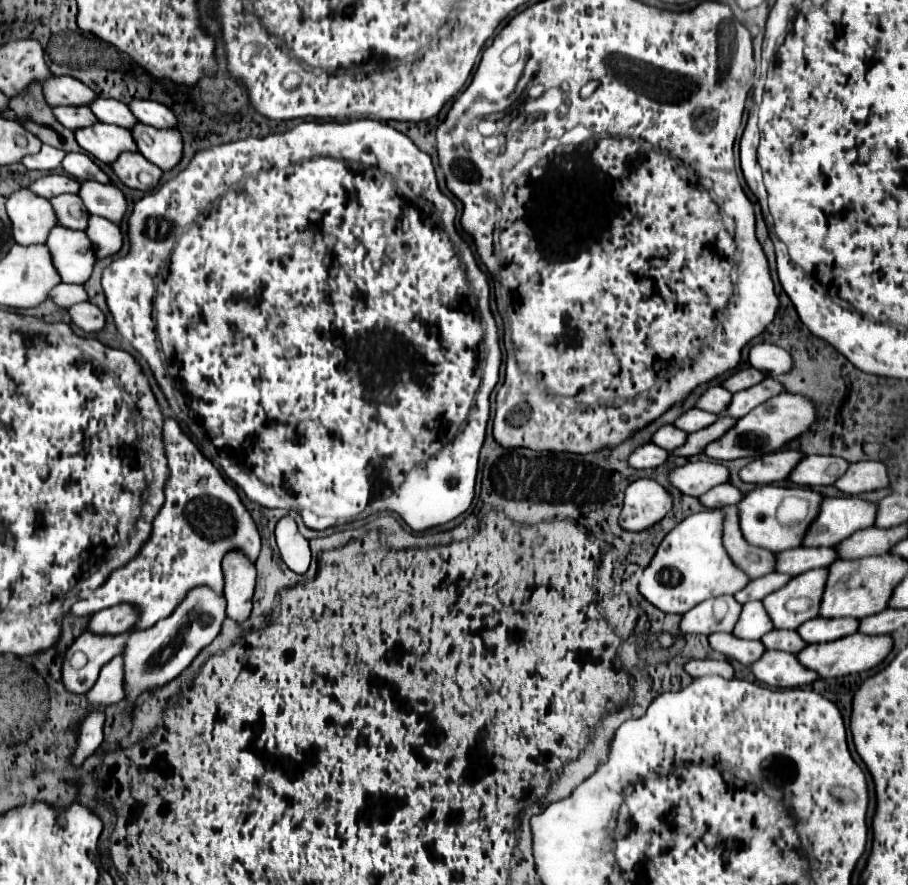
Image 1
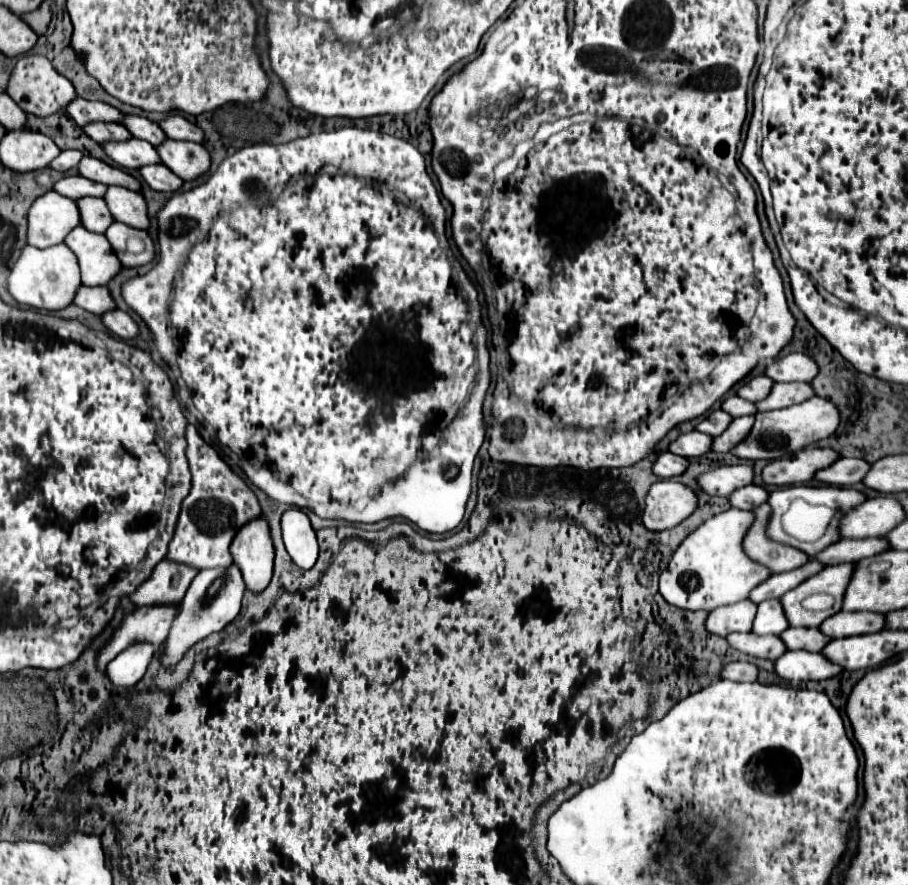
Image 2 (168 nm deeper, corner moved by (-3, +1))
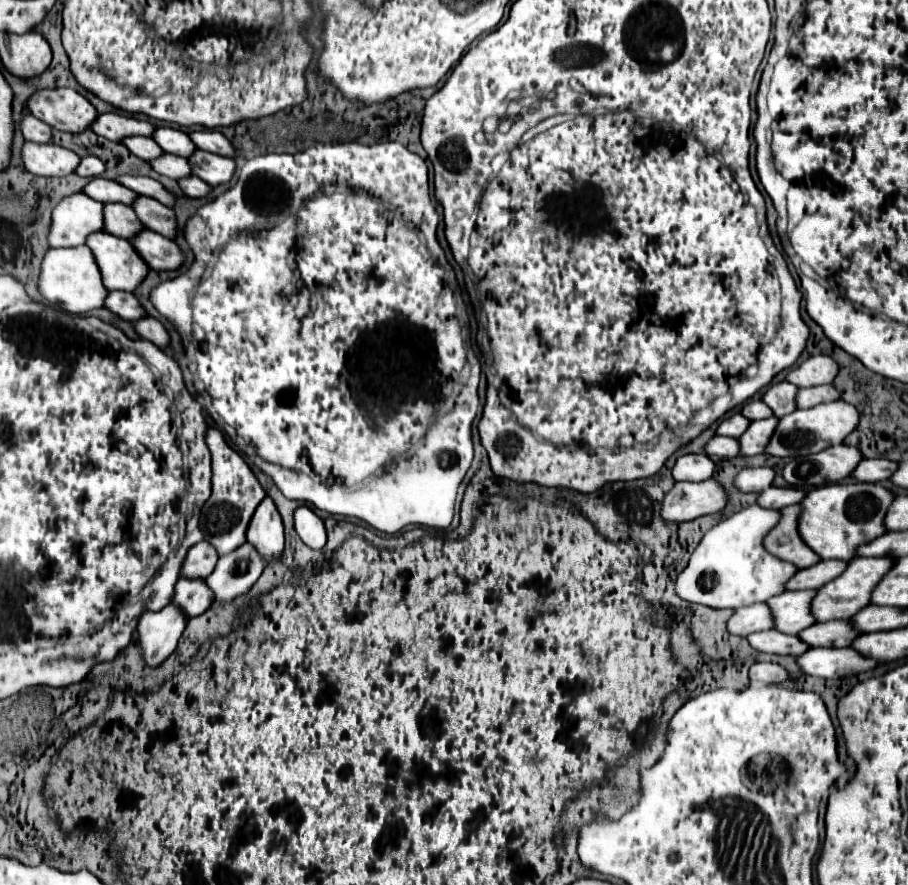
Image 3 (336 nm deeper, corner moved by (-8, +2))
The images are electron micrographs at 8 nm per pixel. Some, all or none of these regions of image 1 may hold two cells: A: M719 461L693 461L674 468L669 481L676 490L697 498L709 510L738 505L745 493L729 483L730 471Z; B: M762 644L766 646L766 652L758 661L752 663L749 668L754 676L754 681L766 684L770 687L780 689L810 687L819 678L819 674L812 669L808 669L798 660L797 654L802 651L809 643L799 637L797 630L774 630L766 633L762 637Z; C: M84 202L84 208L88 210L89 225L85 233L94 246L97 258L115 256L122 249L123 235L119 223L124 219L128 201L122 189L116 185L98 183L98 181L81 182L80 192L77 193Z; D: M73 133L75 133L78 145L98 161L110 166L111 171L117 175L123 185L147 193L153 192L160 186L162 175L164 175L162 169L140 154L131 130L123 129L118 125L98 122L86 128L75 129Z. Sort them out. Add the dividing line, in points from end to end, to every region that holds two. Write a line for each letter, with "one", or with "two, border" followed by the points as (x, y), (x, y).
A: two, border (728, 483), (718, 484), (697, 498)
B: two, border (766, 650), (777, 649), (796, 654)
C: two, border (90, 216), (92, 214), (103, 216), (117, 224)
D: two, border (138, 152), (122, 152), (111, 166)

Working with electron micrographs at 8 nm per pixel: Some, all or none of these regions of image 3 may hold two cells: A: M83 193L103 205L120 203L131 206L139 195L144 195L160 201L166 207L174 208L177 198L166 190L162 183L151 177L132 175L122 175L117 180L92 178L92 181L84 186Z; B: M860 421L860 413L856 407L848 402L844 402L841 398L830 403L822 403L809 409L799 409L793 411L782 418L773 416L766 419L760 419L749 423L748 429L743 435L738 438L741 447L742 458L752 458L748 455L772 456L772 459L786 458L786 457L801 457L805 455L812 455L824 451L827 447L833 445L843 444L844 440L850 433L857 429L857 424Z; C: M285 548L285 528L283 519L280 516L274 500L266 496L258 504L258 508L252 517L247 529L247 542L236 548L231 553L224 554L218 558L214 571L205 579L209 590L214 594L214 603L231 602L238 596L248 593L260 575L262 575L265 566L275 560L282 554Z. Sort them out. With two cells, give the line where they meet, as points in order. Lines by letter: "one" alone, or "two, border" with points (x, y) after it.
A: two, border (116, 181), (131, 188), (138, 195)
B: two, border (779, 418), (768, 443), (764, 447), (765, 454)
C: two, border (247, 542), (258, 551), (266, 564)

